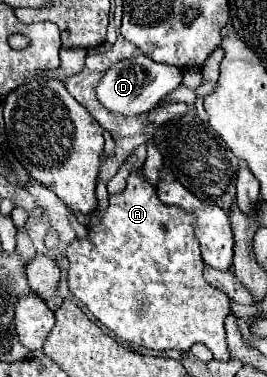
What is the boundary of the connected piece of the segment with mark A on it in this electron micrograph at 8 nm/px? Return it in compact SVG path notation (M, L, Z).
M142 169L132 170L127 178L127 185L125 190L117 196L109 196L109 206L105 210L95 210L95 216L99 218L97 224L91 224L87 226L89 234L85 238L75 238L69 248L67 248L67 258L71 262L71 268L69 268L69 288L71 292L93 312L93 316L103 324L107 326L117 338L121 338L123 342L131 344L131 346L145 346L145 348L151 348L151 350L189 350L195 342L203 342L211 348L215 360L229 360L229 350L227 350L227 340L225 340L225 328L223 328L223 320L225 316L231 312L231 300L219 290L219 288L213 288L205 278L203 278L203 260L201 260L201 254L199 254L199 244L197 244L197 238L195 238L194 223L195 219L192 214L187 212L181 212L179 208L173 208L173 206L165 206L159 196L157 196L157 188L153 184L147 182L147 178L143 176Z

